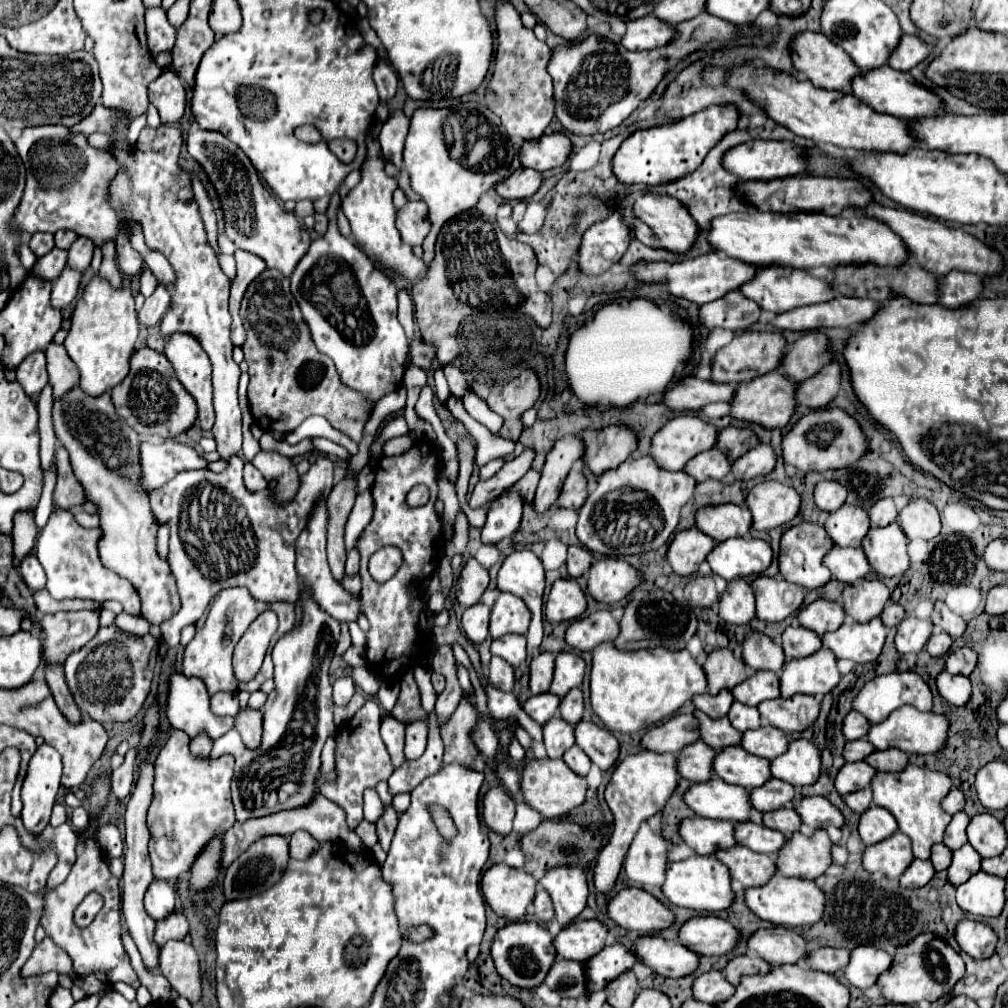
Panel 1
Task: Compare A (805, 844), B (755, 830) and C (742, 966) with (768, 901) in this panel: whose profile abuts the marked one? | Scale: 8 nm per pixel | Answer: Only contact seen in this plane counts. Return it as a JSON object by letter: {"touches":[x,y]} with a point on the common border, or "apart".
{"A":{"touches":[795,877]},"B":"apart","C":"apart"}

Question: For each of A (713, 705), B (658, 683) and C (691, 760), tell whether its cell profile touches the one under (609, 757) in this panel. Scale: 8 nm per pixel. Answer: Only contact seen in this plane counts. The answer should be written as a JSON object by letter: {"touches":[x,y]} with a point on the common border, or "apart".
{"A":"apart","B":{"touches":[608,729]},"C":"apart"}

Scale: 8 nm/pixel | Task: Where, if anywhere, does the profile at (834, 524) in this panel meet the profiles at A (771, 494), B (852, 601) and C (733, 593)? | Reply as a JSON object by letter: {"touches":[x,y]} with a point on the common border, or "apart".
{"A":"apart","B":"apart","C":"apart"}

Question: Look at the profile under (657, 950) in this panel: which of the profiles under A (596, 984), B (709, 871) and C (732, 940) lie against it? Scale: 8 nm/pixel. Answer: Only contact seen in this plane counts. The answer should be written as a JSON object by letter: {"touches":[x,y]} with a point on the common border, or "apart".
{"A":{"touches":[636,954]},"B":"apart","C":{"touches":[688,948]}}

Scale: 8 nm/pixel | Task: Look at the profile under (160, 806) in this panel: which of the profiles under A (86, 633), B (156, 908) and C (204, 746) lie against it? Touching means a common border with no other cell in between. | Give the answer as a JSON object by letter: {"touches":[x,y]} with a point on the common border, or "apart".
{"A":"apart","B":{"touches":[165,880]},"C":{"touches":[193,753]}}

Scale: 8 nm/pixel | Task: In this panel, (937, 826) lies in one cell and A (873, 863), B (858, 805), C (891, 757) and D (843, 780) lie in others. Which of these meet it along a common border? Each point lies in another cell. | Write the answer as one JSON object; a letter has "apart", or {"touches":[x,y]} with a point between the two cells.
{"A":{"touches":[909,840]},"B":{"touches":[872,794]},"C":{"touches":[893,771]},"D":{"touches":[872,778]}}

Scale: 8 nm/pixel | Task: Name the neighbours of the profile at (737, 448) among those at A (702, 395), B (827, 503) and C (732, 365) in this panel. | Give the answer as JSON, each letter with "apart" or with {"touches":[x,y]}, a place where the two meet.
{"A":"apart","B":"apart","C":"apart"}

